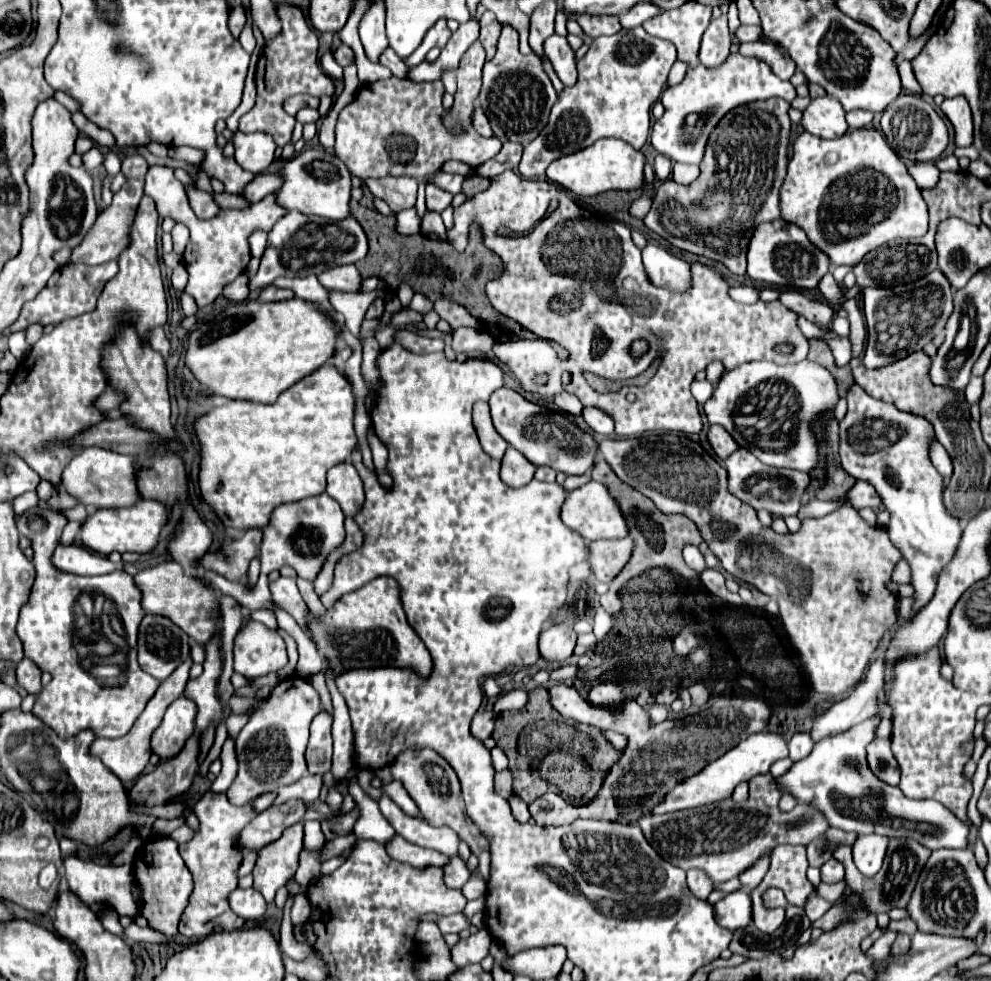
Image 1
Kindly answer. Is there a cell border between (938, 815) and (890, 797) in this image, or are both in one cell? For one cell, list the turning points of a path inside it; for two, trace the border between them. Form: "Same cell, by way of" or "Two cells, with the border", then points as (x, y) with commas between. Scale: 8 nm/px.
Same cell, by way of (912, 811)

